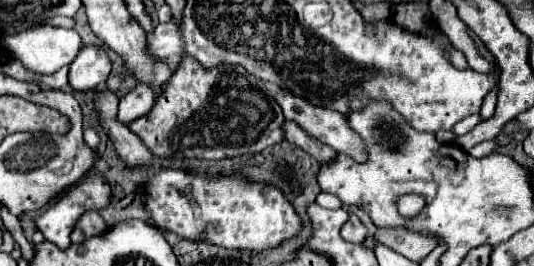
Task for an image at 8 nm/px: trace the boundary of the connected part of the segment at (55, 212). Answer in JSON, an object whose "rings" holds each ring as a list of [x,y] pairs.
{"rings":[[[93,174],[73,186],[63,198],[55,200],[37,220],[37,228],[43,232],[45,240],[57,244],[59,248],[67,248],[71,244],[69,234],[77,218],[85,210],[99,210],[107,206],[109,194],[109,184],[99,174]]]}

